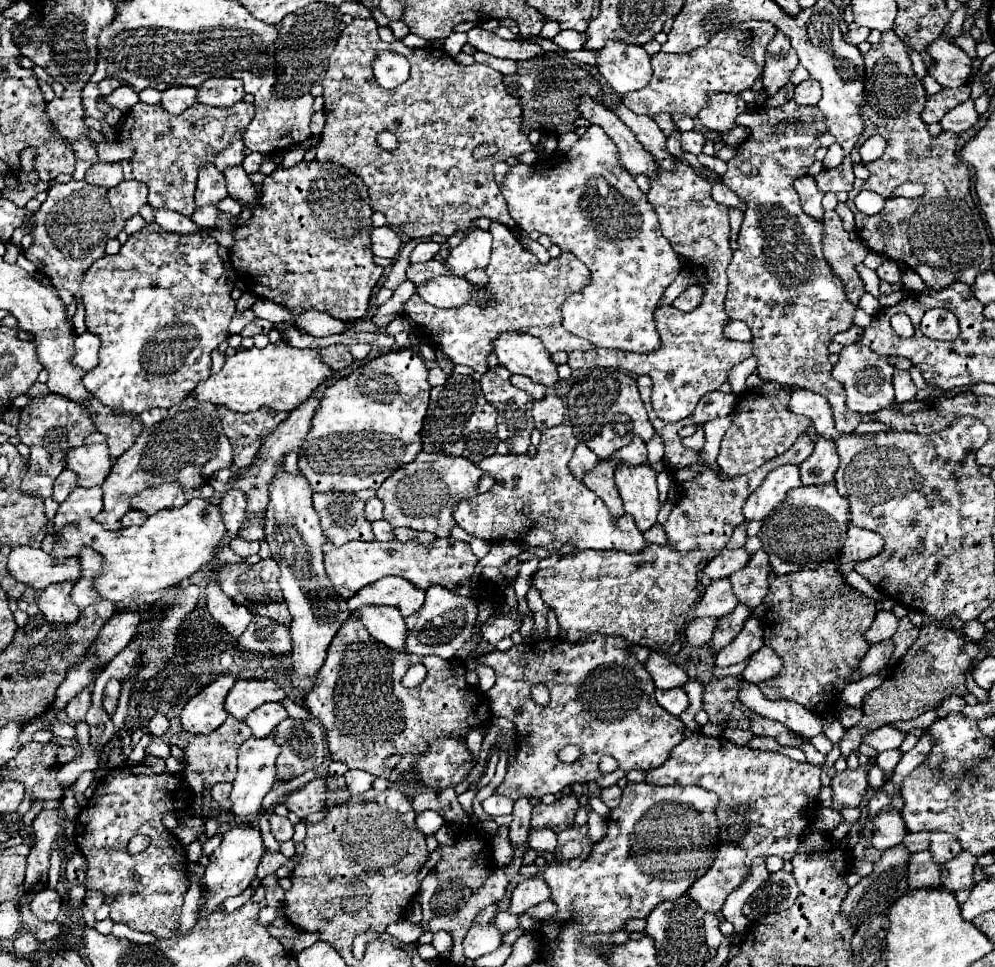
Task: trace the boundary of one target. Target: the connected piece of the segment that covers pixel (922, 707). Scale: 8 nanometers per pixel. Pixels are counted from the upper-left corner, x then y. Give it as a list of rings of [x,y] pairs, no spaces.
[[[940,624],[922,626],[918,640],[908,648],[908,652],[902,656],[902,660],[892,666],[892,670],[886,676],[886,680],[882,682],[882,686],[878,686],[876,690],[872,690],[870,694],[864,696],[862,720],[856,726],[848,728],[844,738],[840,740],[842,756],[848,758],[852,752],[858,752],[862,738],[864,738],[864,734],[868,734],[868,730],[876,730],[876,728],[882,728],[884,724],[894,724],[900,720],[916,718],[916,716],[928,712],[928,708],[940,706],[940,702],[950,694],[966,696],[968,694],[968,690],[964,686],[966,670],[976,656],[978,656],[976,642],[968,642],[968,638],[964,638],[964,636],[956,634],[954,630],[944,628]]]

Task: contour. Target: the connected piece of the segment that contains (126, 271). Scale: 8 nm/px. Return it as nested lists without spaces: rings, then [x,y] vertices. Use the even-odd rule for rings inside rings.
[[[156,222],[154,224],[146,224],[140,232],[128,236],[128,242],[124,246],[120,246],[120,252],[114,256],[104,256],[100,260],[96,260],[88,272],[84,274],[82,286],[80,286],[80,296],[82,302],[86,306],[86,328],[88,332],[100,336],[102,346],[100,346],[100,364],[86,372],[84,376],[84,386],[106,406],[114,408],[114,414],[126,412],[126,414],[140,414],[144,410],[150,408],[170,408],[174,404],[178,404],[180,400],[184,400],[198,382],[206,380],[210,376],[210,352],[214,348],[218,348],[218,344],[222,340],[226,340],[230,336],[228,332],[228,324],[236,312],[236,302],[230,296],[230,288],[228,288],[228,280],[224,274],[224,266],[222,260],[218,258],[218,242],[212,236],[200,236],[200,234],[172,234],[166,232],[164,228],[160,228]]]

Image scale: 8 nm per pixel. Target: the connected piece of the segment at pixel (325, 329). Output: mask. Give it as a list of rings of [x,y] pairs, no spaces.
[[[308,310],[302,314],[294,314],[294,318],[300,322],[300,326],[312,334],[312,336],[328,336],[328,334],[342,334],[348,330],[348,322],[334,318],[330,314],[324,312],[316,312],[316,310]]]

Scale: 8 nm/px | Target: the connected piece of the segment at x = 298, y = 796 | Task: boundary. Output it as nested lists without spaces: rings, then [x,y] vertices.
[[[316,778],[304,788],[284,796],[284,806],[290,808],[290,812],[298,814],[300,818],[306,818],[308,814],[320,812],[326,804],[326,784],[324,778]]]

